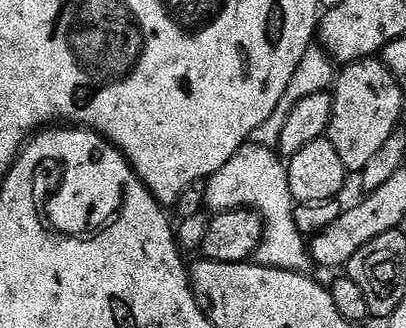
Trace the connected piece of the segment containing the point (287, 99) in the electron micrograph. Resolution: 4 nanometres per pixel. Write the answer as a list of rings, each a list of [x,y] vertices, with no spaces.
[[[319,45],[308,47],[298,69],[294,69],[294,77],[290,77],[290,85],[286,85],[286,93],[282,93],[282,101],[278,101],[274,111],[262,121],[262,125],[258,125],[258,129],[254,129],[251,141],[240,147],[234,157],[230,157],[230,161],[226,161],[222,169],[218,169],[218,173],[206,180],[204,202],[209,212],[241,209],[255,209],[260,212],[260,220],[264,223],[264,236],[254,259],[262,267],[301,273],[313,270],[309,240],[302,233],[298,233],[298,225],[294,225],[296,203],[290,193],[288,168],[285,160],[273,149],[280,146],[282,128],[290,118],[290,109],[294,109],[294,105],[298,105],[305,97],[314,97],[314,93],[328,91],[333,83],[332,58]]]

